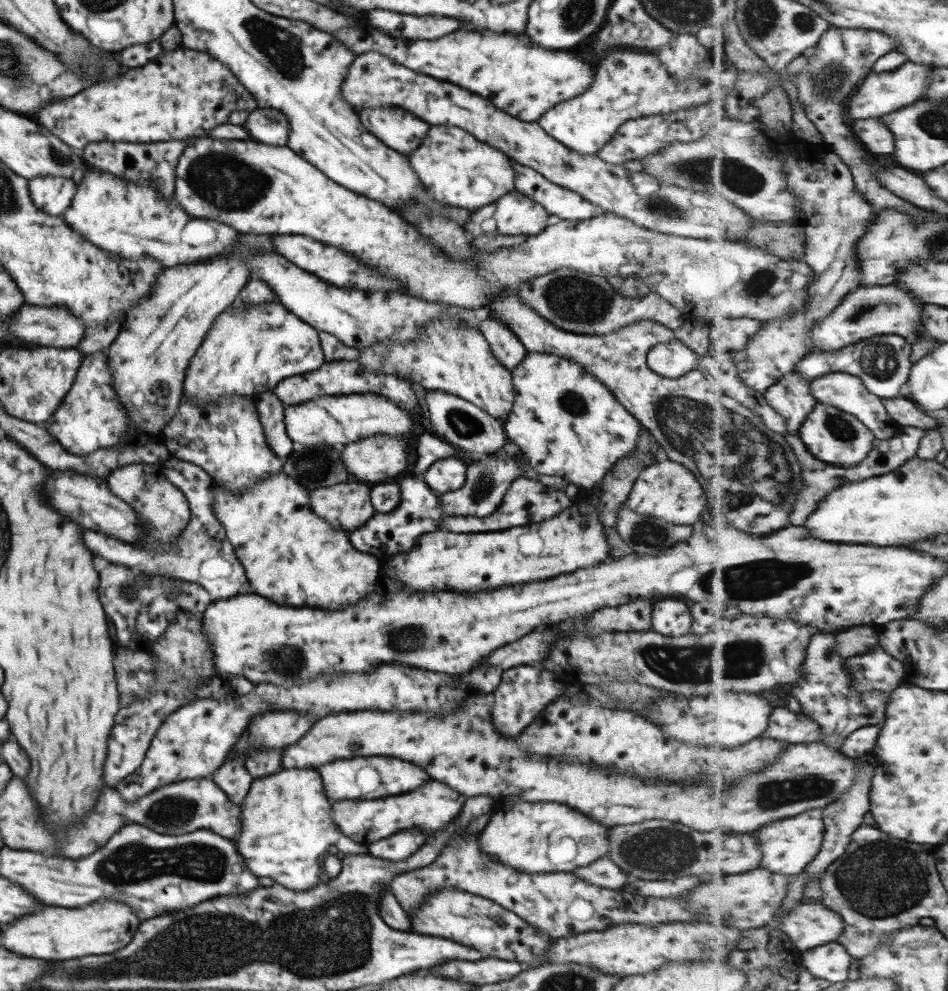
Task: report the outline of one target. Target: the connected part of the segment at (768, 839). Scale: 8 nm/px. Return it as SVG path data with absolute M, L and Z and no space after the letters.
M811 809L753 832L756 833L763 851L761 867L792 877L803 873L821 852L824 842L824 815L824 809Z

